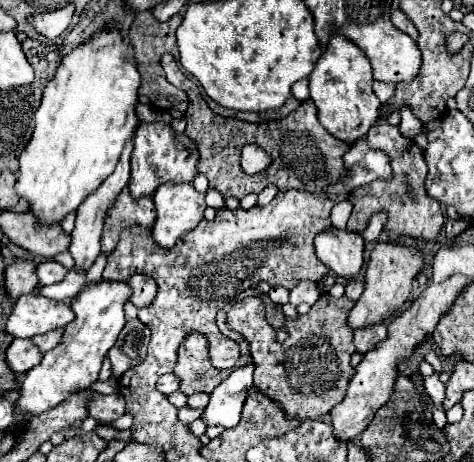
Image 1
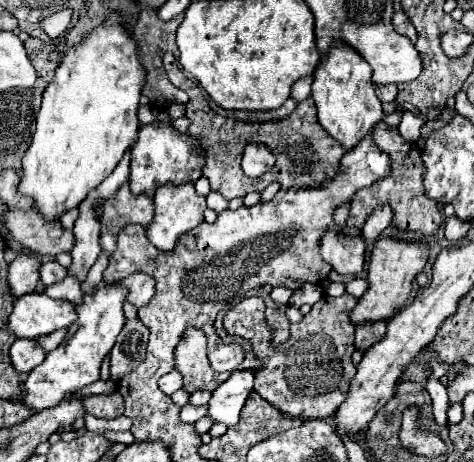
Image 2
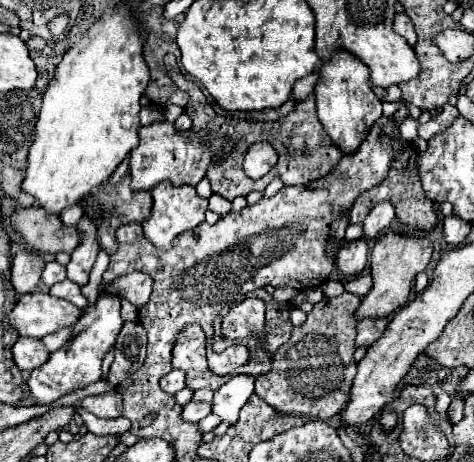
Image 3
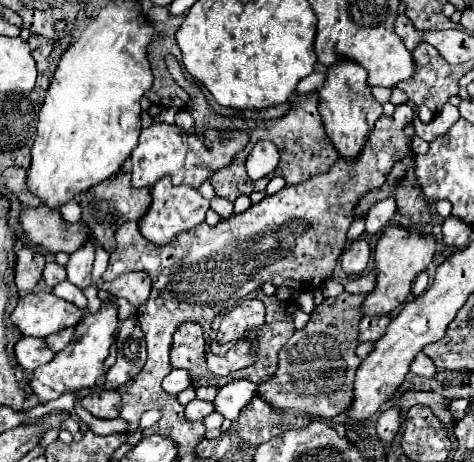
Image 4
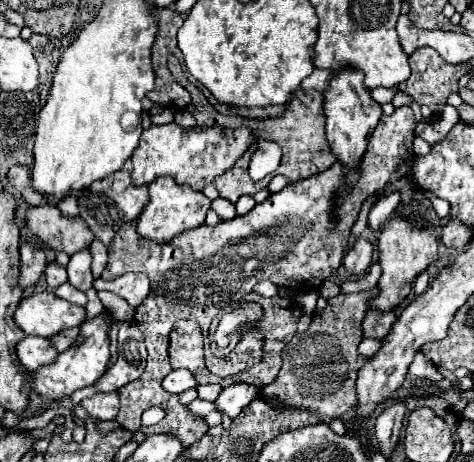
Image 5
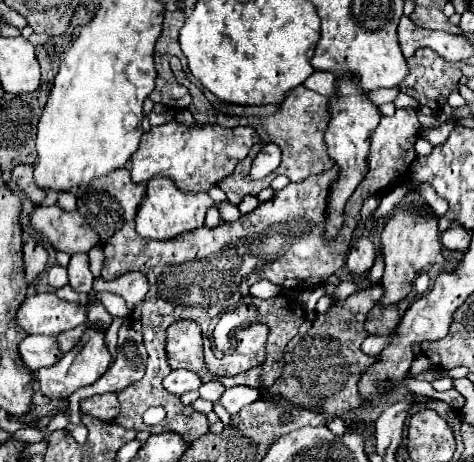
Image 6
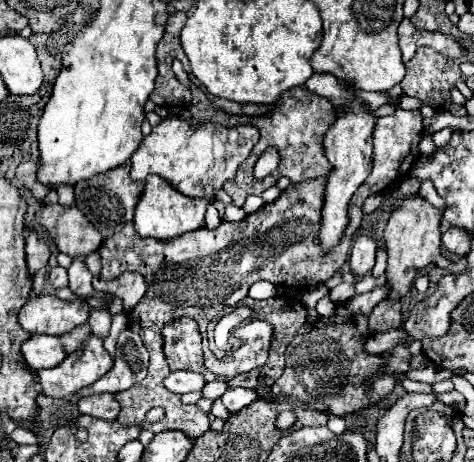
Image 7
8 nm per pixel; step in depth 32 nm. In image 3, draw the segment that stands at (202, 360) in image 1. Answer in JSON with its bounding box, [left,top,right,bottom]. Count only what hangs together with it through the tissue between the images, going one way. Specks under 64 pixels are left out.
[172,324,230,390]

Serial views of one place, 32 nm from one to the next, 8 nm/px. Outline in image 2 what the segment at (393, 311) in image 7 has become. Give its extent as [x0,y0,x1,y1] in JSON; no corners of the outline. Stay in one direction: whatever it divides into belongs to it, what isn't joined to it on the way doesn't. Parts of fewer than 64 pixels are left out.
[354,320,386,352]

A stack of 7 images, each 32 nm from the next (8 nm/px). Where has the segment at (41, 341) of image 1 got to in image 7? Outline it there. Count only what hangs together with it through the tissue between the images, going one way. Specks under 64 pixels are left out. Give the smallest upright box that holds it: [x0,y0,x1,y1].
[60,324,90,352]

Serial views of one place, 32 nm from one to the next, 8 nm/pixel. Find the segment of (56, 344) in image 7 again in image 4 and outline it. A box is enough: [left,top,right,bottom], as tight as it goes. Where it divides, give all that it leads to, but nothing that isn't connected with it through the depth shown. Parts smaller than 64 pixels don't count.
[14,336,54,372]

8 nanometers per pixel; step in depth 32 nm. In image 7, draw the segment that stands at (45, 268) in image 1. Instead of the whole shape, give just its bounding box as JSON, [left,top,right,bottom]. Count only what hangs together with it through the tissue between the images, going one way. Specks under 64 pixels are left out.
[48,266,68,288]

